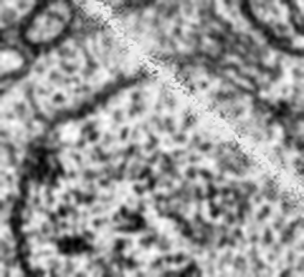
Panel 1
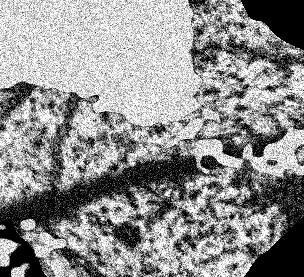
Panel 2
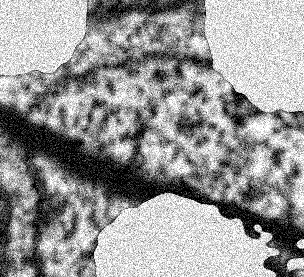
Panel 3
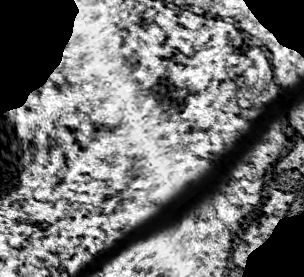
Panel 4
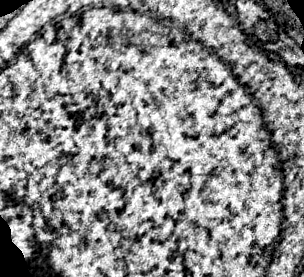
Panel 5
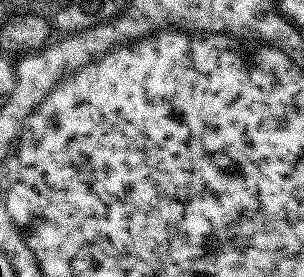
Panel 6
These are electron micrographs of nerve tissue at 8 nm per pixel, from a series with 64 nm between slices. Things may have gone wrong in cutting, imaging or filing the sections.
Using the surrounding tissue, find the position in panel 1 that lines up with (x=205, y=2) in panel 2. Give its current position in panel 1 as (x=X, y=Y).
(x=287, y=56)

